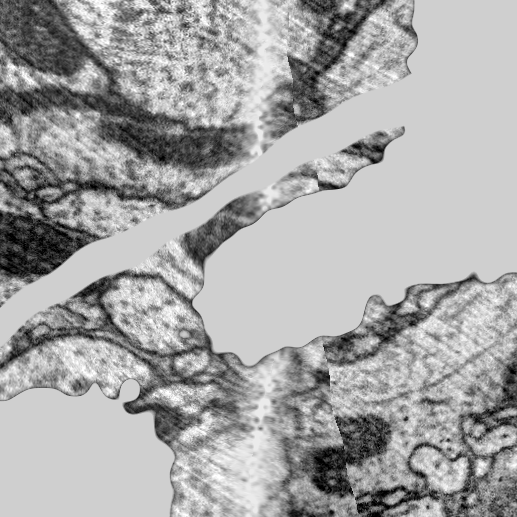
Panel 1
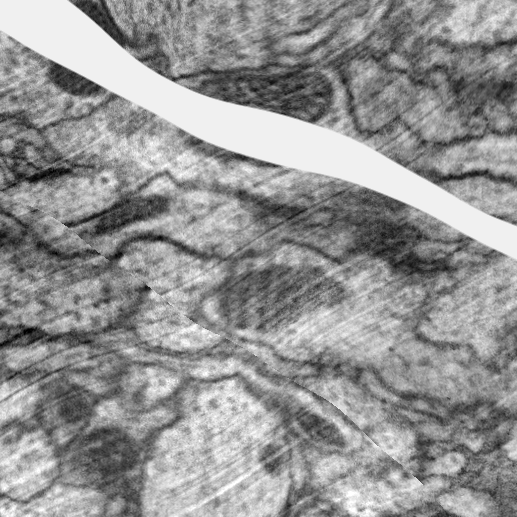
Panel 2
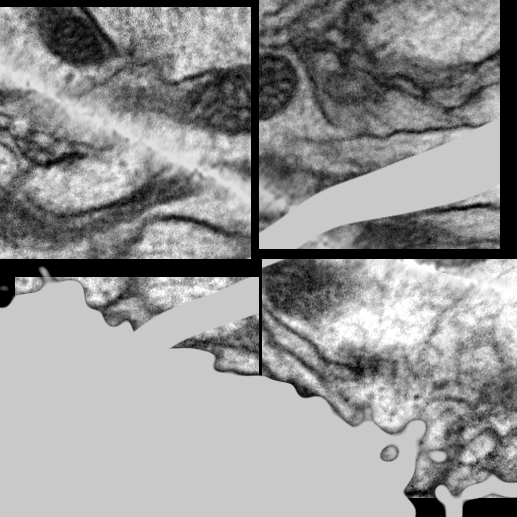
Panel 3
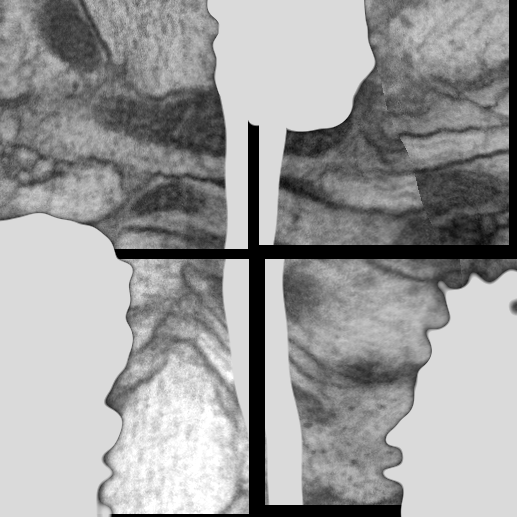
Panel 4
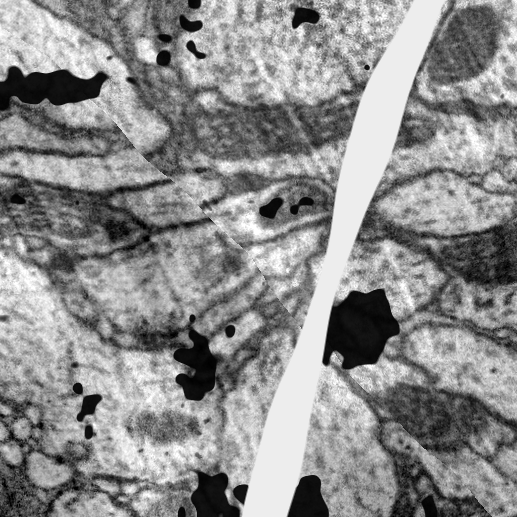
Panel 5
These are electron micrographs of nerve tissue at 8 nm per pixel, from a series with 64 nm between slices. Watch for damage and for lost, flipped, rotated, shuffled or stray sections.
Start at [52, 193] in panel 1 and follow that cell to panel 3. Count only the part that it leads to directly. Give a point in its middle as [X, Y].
[62, 148]

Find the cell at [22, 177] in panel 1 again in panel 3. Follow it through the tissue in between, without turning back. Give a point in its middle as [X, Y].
[44, 141]

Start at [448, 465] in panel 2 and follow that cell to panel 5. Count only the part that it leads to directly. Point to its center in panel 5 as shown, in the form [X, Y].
[20, 428]

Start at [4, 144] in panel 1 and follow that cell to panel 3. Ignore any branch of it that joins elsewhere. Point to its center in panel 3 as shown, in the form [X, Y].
[23, 124]

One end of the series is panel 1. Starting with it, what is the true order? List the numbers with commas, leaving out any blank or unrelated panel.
1, 5, 4, 3, 2

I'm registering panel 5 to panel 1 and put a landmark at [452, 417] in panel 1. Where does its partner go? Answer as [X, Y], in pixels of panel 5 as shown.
[49, 409]

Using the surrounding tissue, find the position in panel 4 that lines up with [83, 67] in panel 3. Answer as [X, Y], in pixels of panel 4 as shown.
[86, 76]

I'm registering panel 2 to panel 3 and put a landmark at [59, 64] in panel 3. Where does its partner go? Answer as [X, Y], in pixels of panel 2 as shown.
[60, 92]

